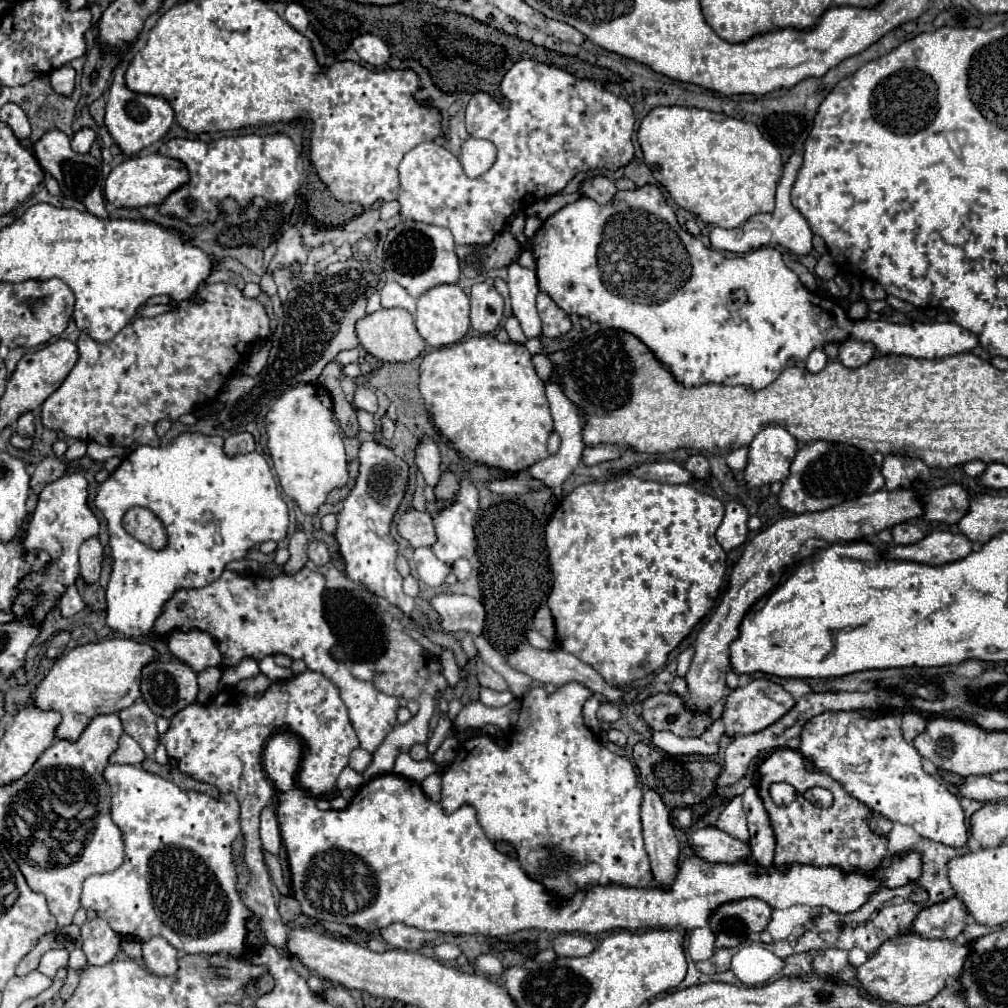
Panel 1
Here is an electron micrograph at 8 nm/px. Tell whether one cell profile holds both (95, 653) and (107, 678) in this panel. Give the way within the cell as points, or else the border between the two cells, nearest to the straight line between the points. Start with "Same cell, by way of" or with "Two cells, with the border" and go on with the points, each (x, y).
Same cell, by way of (100, 668)

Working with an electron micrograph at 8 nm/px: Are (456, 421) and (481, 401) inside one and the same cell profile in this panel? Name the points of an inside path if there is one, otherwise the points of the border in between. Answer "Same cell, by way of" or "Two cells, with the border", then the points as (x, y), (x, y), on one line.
Same cell, by way of (461, 401)

